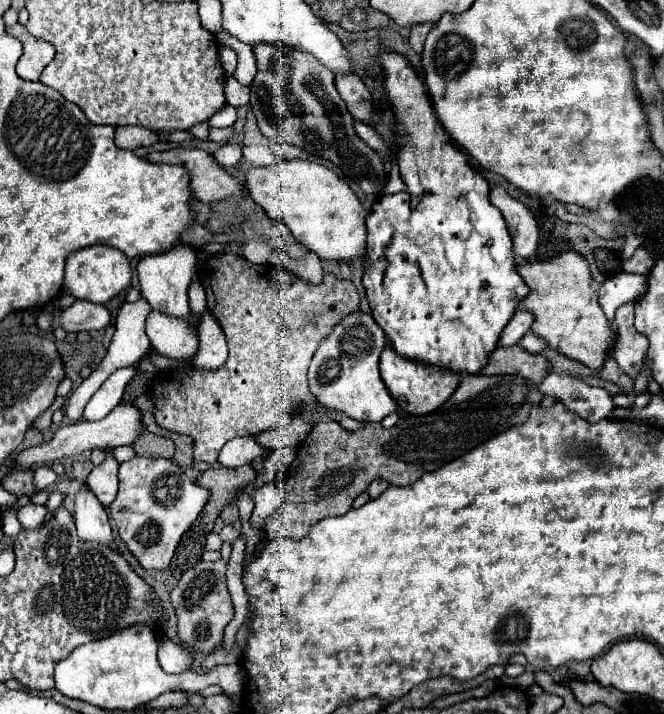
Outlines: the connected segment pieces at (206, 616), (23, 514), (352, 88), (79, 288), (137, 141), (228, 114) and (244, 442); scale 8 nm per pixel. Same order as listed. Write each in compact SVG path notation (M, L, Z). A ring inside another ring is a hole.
M217 559L213 563L199 561L181 575L179 583L171 591L171 605L177 613L179 639L193 653L211 653L223 641L223 629L233 619L233 603L225 581L225 569L225 559Z
M29 503L17 511L17 519L23 529L35 529L35 527L43 525L45 517L47 517L47 509L43 505Z
M349 71L347 75L337 75L335 87L341 99L347 103L347 109L353 115L353 119L369 123L373 115L373 105L371 105L371 95L363 85L363 81L353 71Z
M91 245L79 251L73 251L67 257L65 265L65 283L63 289L75 299L91 301L91 303L107 303L111 297L119 295L131 283L131 265L125 253L109 245Z
M120 126L115 129L115 145L119 149L135 151L137 147L147 147L157 141L157 135L141 126Z
M225 105L221 111L217 111L209 119L209 125L211 127L231 127L235 121L237 121L237 109L231 105Z
M255 437L231 439L219 453L219 463L223 467L241 467L253 463L257 457L265 457L267 449L261 447Z

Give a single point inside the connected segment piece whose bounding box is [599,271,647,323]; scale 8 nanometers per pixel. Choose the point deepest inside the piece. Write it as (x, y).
(624, 287)

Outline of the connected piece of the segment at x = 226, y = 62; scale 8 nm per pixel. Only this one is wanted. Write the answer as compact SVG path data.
M221 45L221 47L219 47L219 63L221 63L221 67L225 69L225 75L231 77L233 71L235 71L235 65L237 65L235 51L229 49L229 47L225 47L225 45Z

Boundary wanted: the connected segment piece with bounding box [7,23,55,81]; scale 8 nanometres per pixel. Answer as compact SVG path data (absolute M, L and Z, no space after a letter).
M13 25L7 29L13 37L23 43L23 55L17 63L17 75L25 81L39 81L41 71L51 63L55 57L55 47L49 41L31 37L23 25Z

